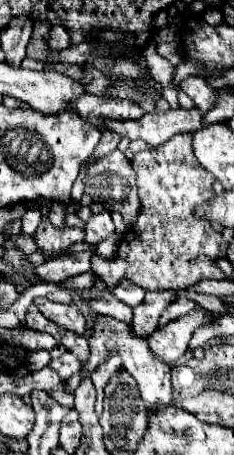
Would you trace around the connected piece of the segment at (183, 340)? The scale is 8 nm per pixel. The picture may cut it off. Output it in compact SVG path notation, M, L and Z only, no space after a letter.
M193 311L177 321L171 321L165 327L155 329L147 337L151 353L155 353L155 357L159 357L159 361L163 361L165 365L171 365L189 349L189 339L193 331L201 325L211 323L213 319L215 319L215 313Z

